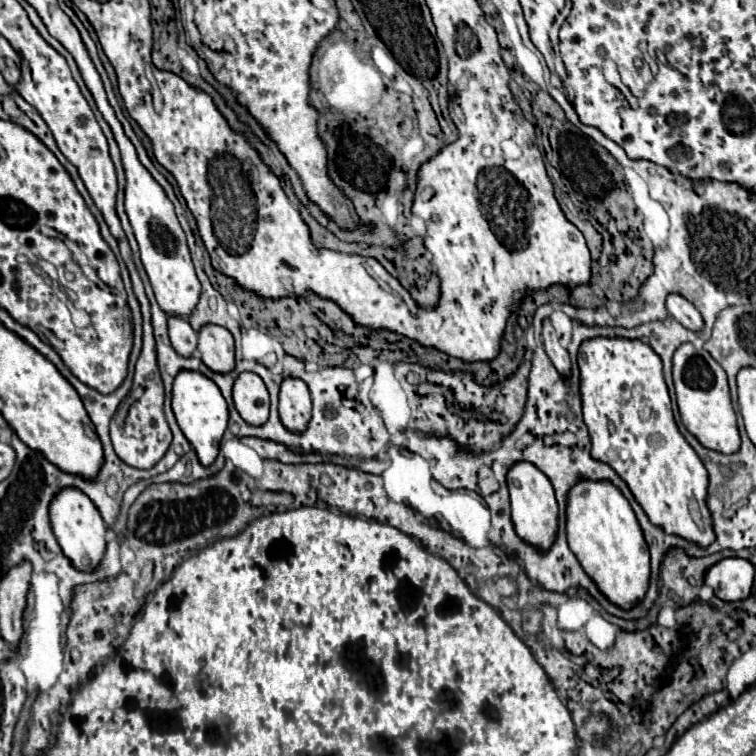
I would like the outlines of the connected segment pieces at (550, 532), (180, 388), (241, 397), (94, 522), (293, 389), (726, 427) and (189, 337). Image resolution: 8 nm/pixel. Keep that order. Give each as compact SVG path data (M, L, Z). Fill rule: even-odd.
M515 462L507 472L507 486L511 494L511 510L513 510L513 524L517 534L539 548L549 548L557 534L557 500L553 494L553 486L549 478L531 462Z
M181 370L173 382L173 412L179 428L195 448L201 464L211 464L217 458L223 432L227 428L227 402L213 380L195 370Z
M241 372L235 378L233 402L249 424L265 424L269 418L269 392L255 372Z
M61 488L55 498L49 504L49 516L51 516L51 528L57 536L59 546L63 548L65 556L73 562L77 570L93 570L105 552L107 544L107 526L95 508L95 504L77 488Z
M285 378L279 390L279 416L291 432L303 432L311 420L311 396L301 378Z
M685 342L673 354L673 382L683 426L709 450L723 454L737 452L741 438L731 406L727 374L721 364L715 362L705 348L695 348L691 342Z
M167 316L169 322L169 338L173 348L181 352L181 356L193 356L197 350L197 332L191 328L185 316Z

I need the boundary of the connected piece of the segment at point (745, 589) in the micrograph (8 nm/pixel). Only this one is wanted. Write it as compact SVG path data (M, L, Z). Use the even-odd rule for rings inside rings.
M723 558L705 572L705 584L715 592L717 598L735 602L751 594L755 566L743 558Z

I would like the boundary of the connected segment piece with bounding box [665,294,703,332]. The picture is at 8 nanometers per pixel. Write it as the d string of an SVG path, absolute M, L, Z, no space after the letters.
M669 294L665 304L667 304L667 312L669 312L675 320L679 320L685 328L689 328L689 330L693 330L693 332L701 332L701 328L703 328L703 318L701 318L699 310L697 310L687 298L683 298L681 294Z

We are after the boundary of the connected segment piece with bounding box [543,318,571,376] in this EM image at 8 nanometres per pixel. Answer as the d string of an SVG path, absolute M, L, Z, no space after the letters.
M549 318L543 320L543 338L545 338L545 352L547 352L547 356L553 360L555 368L557 368L563 376L569 376L569 368L571 368L569 354L567 354L567 350L561 346L559 336L555 334L553 324L551 324Z

